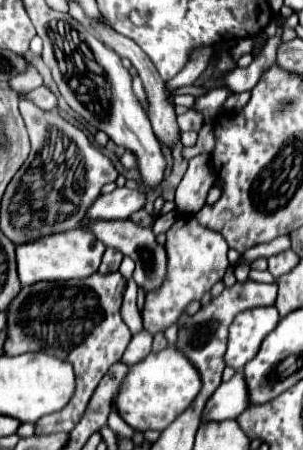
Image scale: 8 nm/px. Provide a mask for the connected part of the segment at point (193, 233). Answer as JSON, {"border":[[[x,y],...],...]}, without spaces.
{"border":[[[193,215],[179,217],[171,225],[171,229],[167,231],[165,249],[169,257],[167,281],[161,285],[159,291],[149,293],[145,297],[143,307],[143,325],[145,331],[149,331],[151,335],[155,335],[157,331],[165,331],[169,325],[173,325],[191,301],[201,299],[205,291],[211,291],[211,287],[223,279],[225,269],[229,267],[229,247],[223,241],[223,237],[219,237],[219,233],[211,229],[203,229],[203,225],[199,225]]]}

